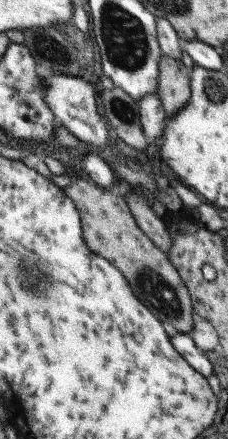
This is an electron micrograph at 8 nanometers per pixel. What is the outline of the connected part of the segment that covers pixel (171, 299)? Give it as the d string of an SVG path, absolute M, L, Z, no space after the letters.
M83 177L71 179L62 192L78 211L84 244L119 269L137 301L143 304L155 319L171 331L189 334L193 313L187 288L166 254L137 227L124 197L113 195Z

